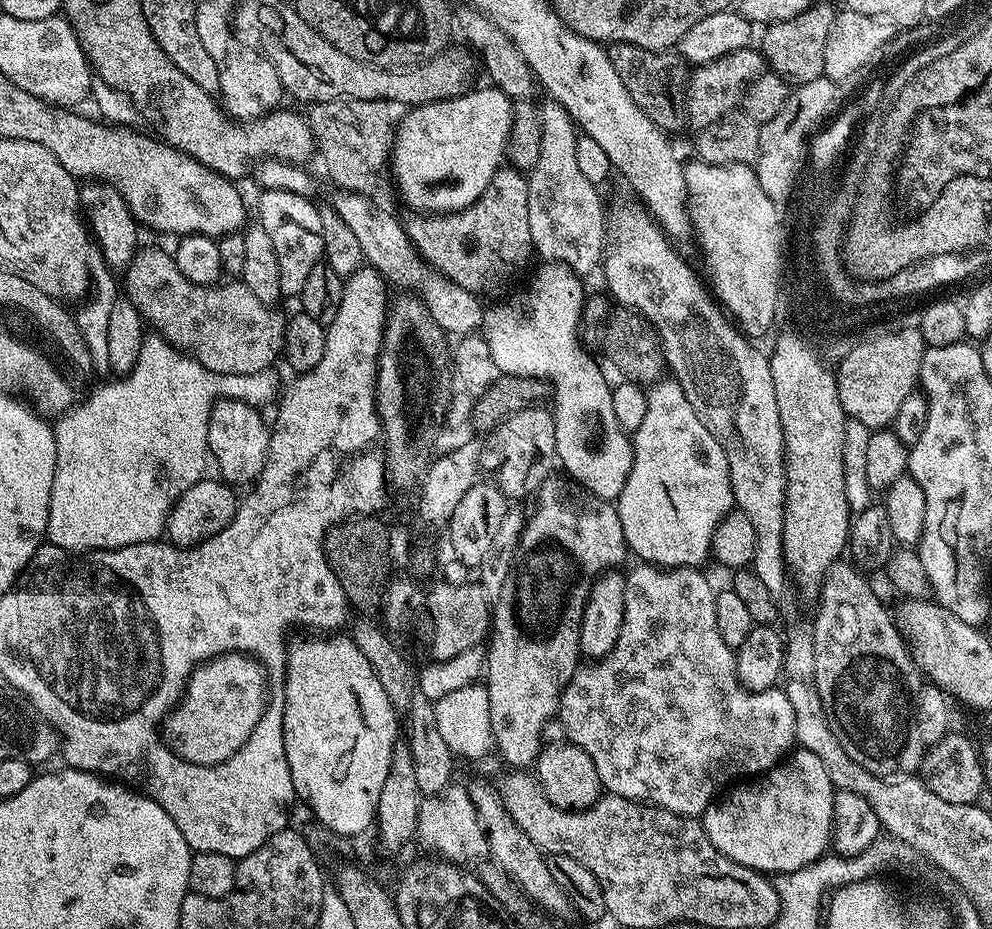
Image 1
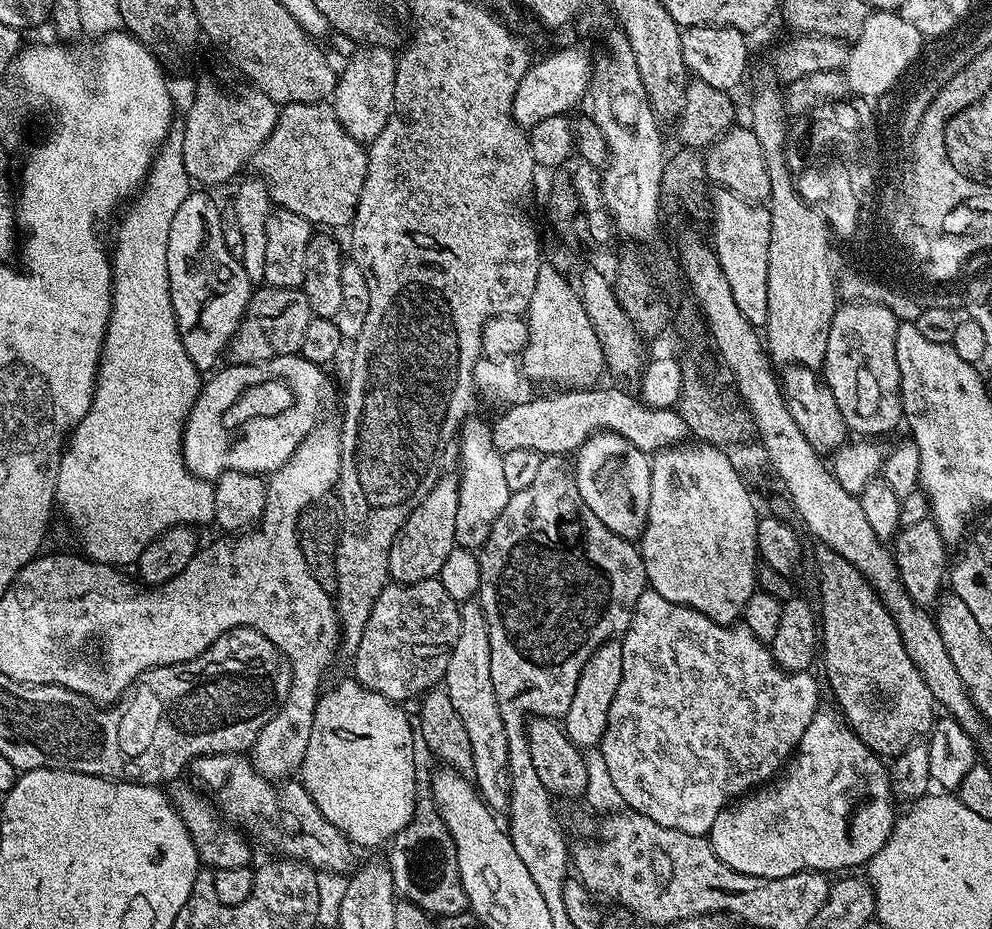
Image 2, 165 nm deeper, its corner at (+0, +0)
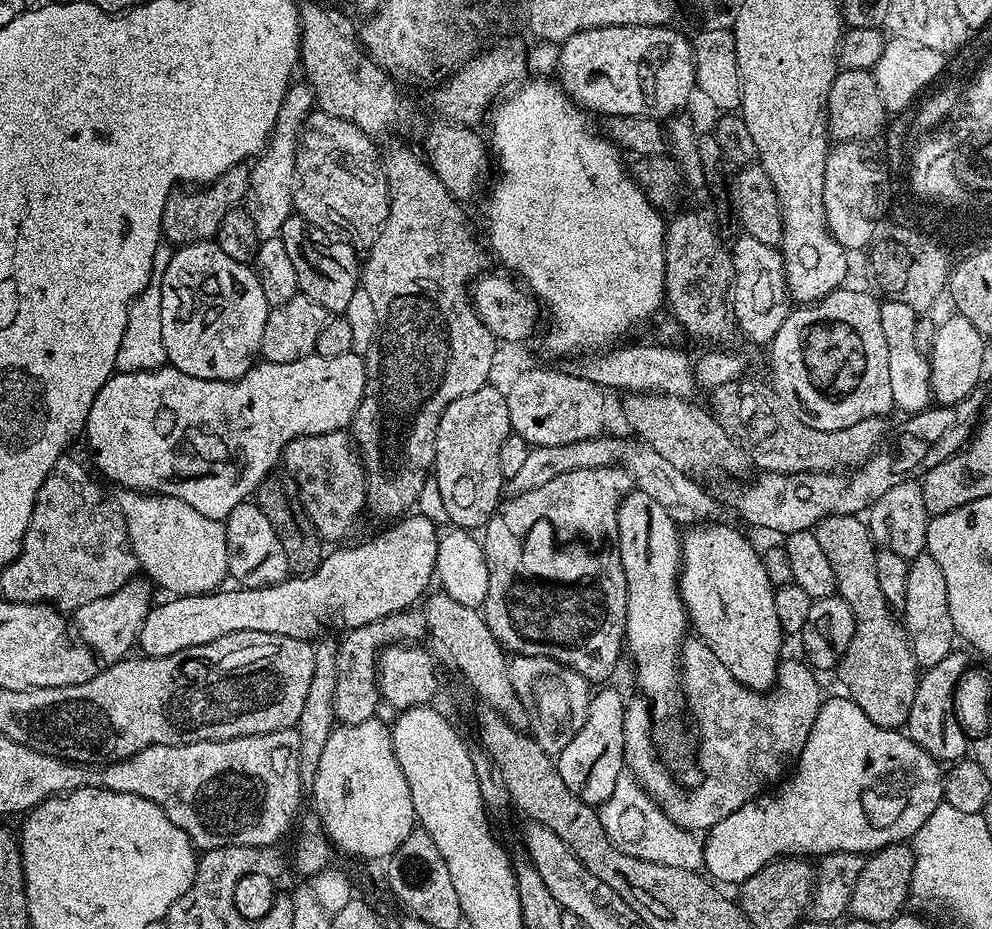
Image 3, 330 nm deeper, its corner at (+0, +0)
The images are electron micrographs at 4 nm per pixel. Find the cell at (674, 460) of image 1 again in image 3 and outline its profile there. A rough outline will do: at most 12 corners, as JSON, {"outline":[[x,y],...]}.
{"outline":[[728,524],[682,536],[695,635],[753,692],[786,633],[761,553]]}

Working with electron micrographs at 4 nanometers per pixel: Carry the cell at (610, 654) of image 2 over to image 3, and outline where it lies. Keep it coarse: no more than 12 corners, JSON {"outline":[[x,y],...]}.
{"outline":[[604,686],[555,757],[582,802],[610,798],[624,766],[626,696]]}

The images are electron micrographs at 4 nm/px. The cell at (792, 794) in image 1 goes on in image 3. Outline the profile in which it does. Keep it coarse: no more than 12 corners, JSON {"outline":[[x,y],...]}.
{"outline":[[821,703],[792,777],[707,829],[739,886],[786,856],[911,841],[941,761]]}

